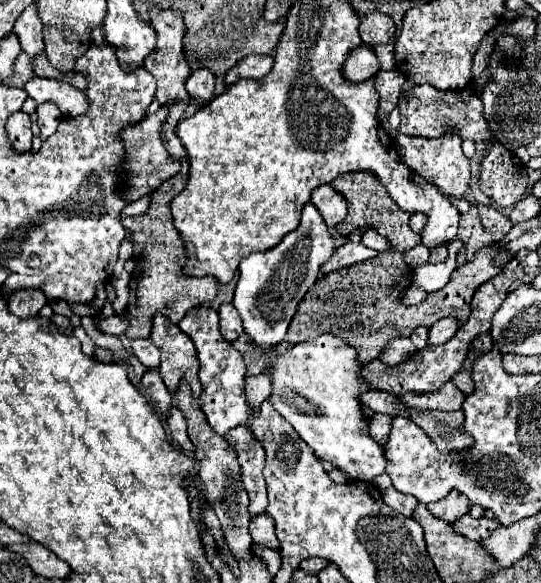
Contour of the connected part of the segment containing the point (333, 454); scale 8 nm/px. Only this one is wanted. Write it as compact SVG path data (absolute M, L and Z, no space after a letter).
M322 335L310 343L298 343L266 363L272 379L270 405L294 427L294 431L312 447L318 459L332 463L350 479L372 481L384 473L386 457L380 445L368 433L368 419L362 417L360 395L368 387L360 379L356 351L336 335Z

